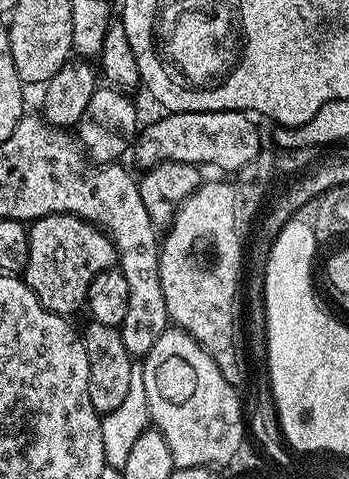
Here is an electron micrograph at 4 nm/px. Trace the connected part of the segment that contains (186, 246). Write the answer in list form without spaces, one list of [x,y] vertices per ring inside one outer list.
[[[212,180],[201,183],[197,192],[190,194],[190,198],[186,198],[180,203],[180,209],[176,211],[176,217],[172,219],[166,231],[160,240],[160,261],[158,262],[158,278],[162,286],[162,298],[166,300],[166,310],[168,311],[169,321],[175,327],[182,329],[186,334],[190,334],[201,346],[210,354],[210,358],[214,358],[214,362],[218,366],[218,370],[222,370],[222,374],[226,378],[226,382],[230,382],[233,386],[240,386],[240,383],[246,380],[245,373],[240,373],[240,360],[236,357],[236,287],[238,289],[242,284],[242,270],[240,274],[240,232],[236,229],[236,212],[238,213],[238,195],[237,189],[231,184],[223,184],[220,180]]]

